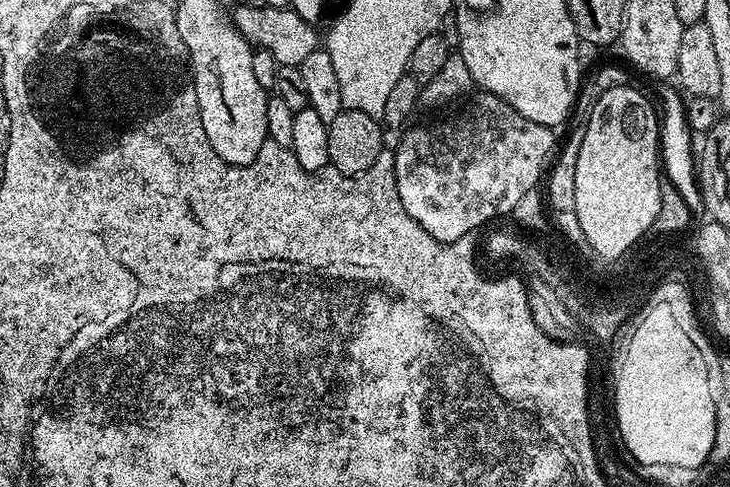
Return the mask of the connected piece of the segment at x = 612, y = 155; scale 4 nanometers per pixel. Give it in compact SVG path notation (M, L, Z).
M627 83L624 85L618 85L614 86L613 89L610 89L606 92L606 94L603 94L602 98L599 98L597 104L592 109L592 113L590 114L590 118L586 122L586 134L582 137L582 144L578 149L578 167L574 169L574 210L577 214L577 226L582 228L583 234L585 234L585 243L587 244L587 247L592 248L594 251L597 251L598 254L602 254L602 258L606 259L617 259L618 253L622 251L623 249L626 249L628 244L633 244L633 242L636 240L636 236L649 235L649 230L651 223L654 222L654 218L658 215L659 210L659 202L660 202L660 184L662 181L662 167L661 167L661 150L660 150L660 127L661 127L661 121L658 119L658 112L657 109L654 107L652 109L652 104L650 101L647 100L646 97L643 96L642 93L639 92L638 89L632 88L633 85L631 83Z

